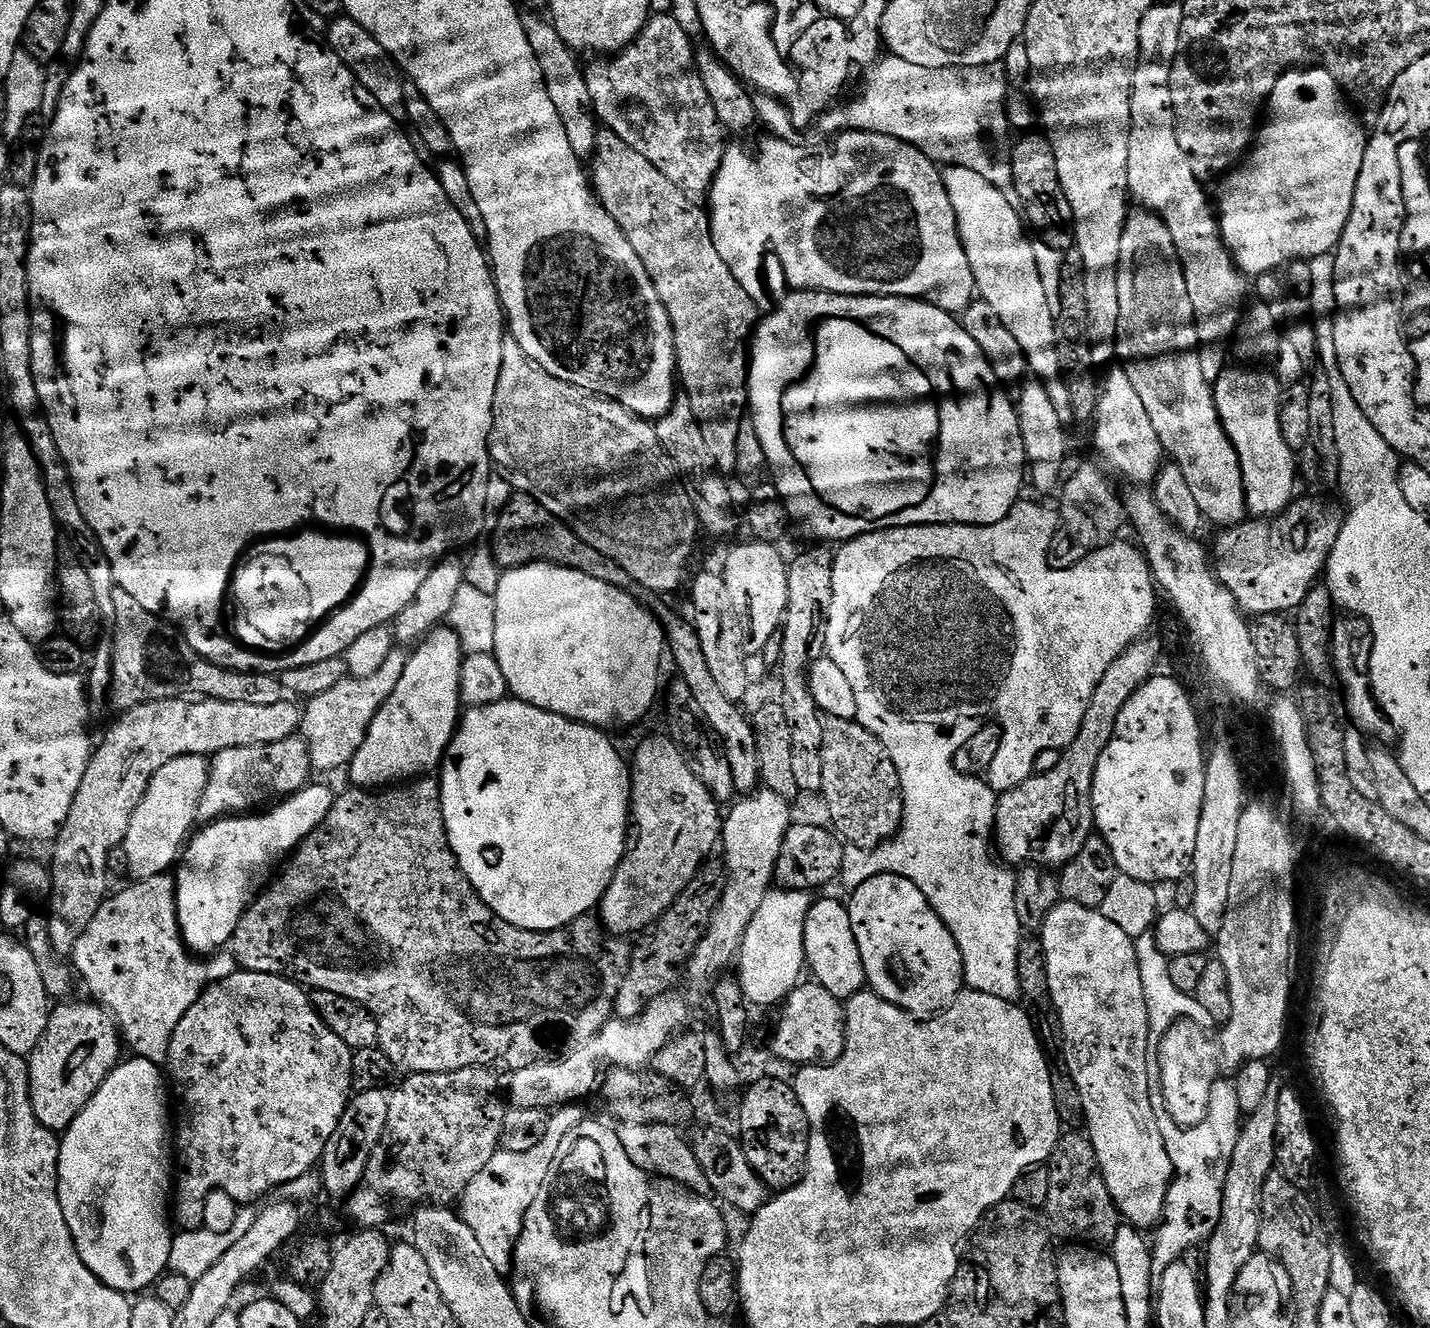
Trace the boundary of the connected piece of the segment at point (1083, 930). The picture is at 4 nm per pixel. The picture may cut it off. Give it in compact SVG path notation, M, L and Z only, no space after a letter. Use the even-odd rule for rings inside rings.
M1064 900L1050 910L1043 928L1038 933L1038 939L1044 947L1046 958L1046 974L1048 975L1048 995L1051 1007L1056 1007L1056 1016L1060 1019L1060 1032L1064 1035L1064 1060L1063 1063L1070 1070L1074 1078L1074 1086L1078 1086L1078 1094L1082 1094L1082 1106L1086 1121L1086 1135L1091 1140L1094 1150L1098 1154L1098 1162L1102 1174L1106 1178L1106 1186L1116 1203L1116 1209L1121 1217L1133 1228L1152 1230L1159 1225L1164 1215L1164 1203L1169 1186L1172 1185L1173 1171L1170 1154L1166 1154L1166 1142L1158 1130L1158 1118L1154 1118L1154 1106L1150 1106L1150 1078L1146 1070L1146 1058L1150 1051L1148 1047L1148 1011L1146 1010L1146 994L1142 990L1142 974L1138 970L1138 958L1133 937L1128 936L1119 926L1114 926L1110 918L1106 918L1099 910L1078 906L1074 902Z

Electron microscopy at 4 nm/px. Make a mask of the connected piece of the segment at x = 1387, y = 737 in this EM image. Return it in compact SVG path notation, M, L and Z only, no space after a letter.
M1353 619L1353 624L1337 623L1332 629L1332 663L1335 679L1344 687L1344 700L1348 703L1348 712L1352 715L1351 723L1364 735L1376 736L1379 743L1391 745L1396 739L1396 728L1389 723L1387 716L1380 711L1376 697L1372 694L1372 684L1368 673L1368 663L1372 653L1372 631L1367 620Z

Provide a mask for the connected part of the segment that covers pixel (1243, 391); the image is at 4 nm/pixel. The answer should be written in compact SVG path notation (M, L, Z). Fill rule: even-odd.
M1240 366L1244 368L1229 367L1214 382L1214 395L1218 418L1226 430L1226 434L1238 458L1244 479L1244 502L1247 511L1256 518L1271 518L1284 511L1294 499L1296 484L1298 485L1297 457L1293 448L1282 438L1282 430L1278 422L1280 409L1280 393L1282 384L1279 384L1268 372L1255 372L1255 367Z

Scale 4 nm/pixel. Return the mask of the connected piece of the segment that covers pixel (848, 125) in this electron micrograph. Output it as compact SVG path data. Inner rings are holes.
M888 54L877 59L863 76L860 93L845 108L834 106L817 117L814 128L826 136L849 131L893 136L922 150L937 165L966 166L966 170L982 174L999 192L1012 192L1011 167L996 160L984 137L988 115L1001 111L1004 87L1010 84L1003 63L984 68L927 68Z

